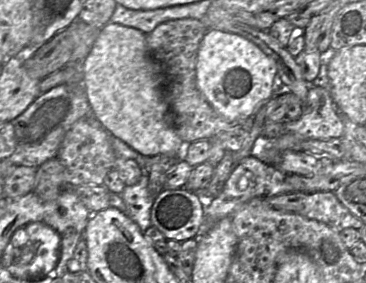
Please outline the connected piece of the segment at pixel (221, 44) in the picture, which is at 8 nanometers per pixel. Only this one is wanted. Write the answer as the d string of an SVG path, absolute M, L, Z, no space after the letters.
M208 29L196 57L197 86L213 109L228 121L243 121L272 98L277 66L252 41L234 33Z

